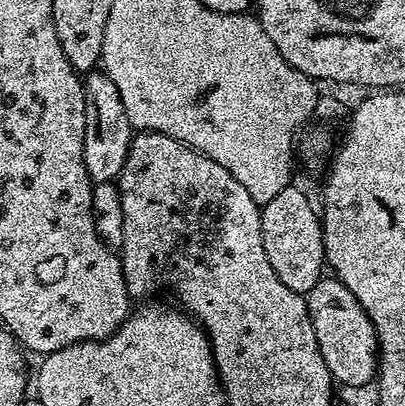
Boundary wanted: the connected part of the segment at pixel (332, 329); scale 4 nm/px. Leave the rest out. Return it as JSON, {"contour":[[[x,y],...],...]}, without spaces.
{"contour":[[[321,277],[318,285],[306,296],[310,321],[314,325],[314,337],[318,337],[318,349],[322,349],[322,361],[330,369],[333,380],[344,387],[364,387],[376,378],[380,362],[380,346],[374,325],[366,317],[366,309],[358,305],[358,297],[335,277]]]}

